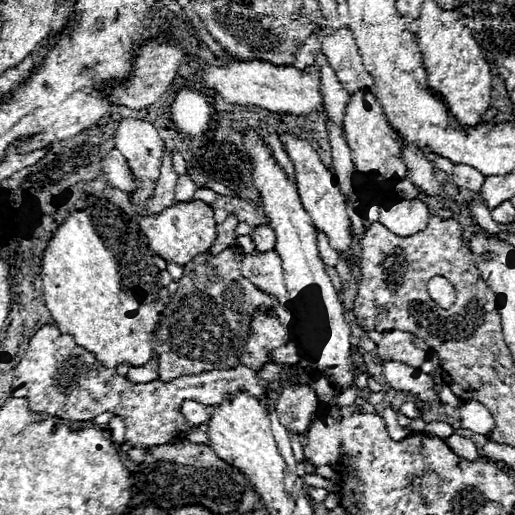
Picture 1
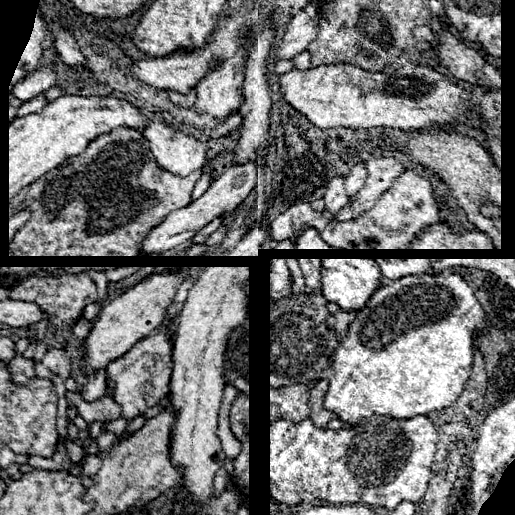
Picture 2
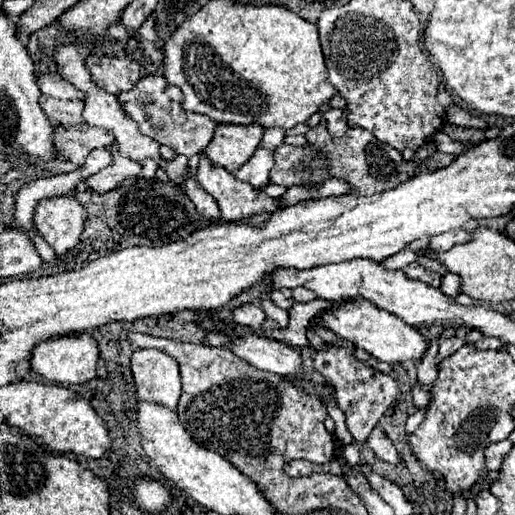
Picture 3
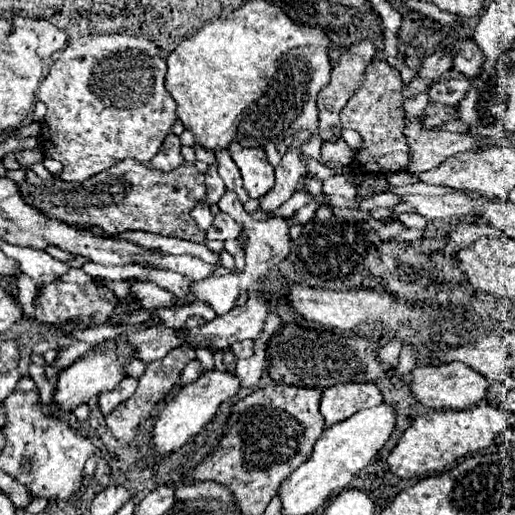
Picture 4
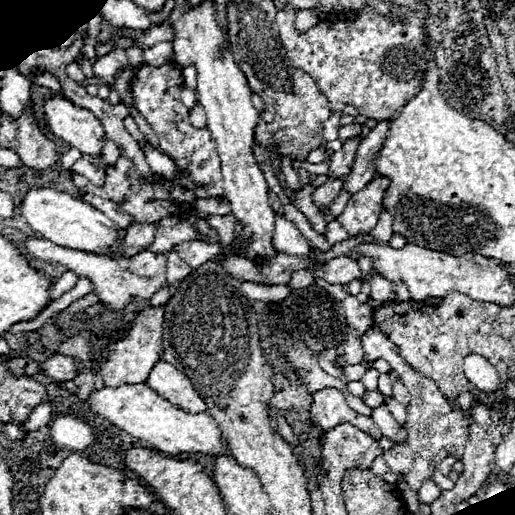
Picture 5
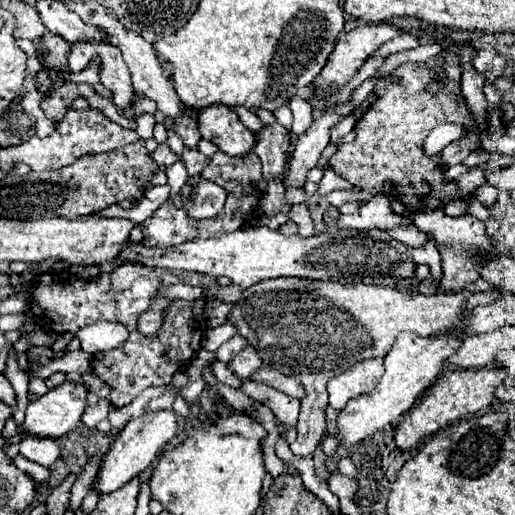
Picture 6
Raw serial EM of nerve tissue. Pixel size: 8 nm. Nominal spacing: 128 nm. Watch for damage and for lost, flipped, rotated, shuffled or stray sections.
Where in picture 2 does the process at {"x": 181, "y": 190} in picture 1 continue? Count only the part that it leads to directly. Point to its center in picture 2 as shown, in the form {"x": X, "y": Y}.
{"x": 335, "y": 196}

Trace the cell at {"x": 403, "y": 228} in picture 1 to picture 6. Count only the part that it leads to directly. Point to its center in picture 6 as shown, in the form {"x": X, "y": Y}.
{"x": 361, "y": 378}

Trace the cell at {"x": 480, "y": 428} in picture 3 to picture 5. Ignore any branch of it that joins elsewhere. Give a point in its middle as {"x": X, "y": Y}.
{"x": 37, "y": 152}

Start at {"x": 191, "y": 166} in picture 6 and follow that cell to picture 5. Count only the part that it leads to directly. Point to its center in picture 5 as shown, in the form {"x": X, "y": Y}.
{"x": 323, "y": 196}

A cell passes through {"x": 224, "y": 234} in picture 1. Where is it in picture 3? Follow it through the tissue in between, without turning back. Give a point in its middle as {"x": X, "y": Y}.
{"x": 256, "y": 172}

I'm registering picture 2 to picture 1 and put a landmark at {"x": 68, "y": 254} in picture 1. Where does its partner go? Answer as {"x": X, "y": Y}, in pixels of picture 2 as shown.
{"x": 443, "y": 354}

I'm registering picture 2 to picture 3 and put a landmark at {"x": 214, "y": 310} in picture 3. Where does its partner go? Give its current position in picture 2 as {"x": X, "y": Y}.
{"x": 214, "y": 211}

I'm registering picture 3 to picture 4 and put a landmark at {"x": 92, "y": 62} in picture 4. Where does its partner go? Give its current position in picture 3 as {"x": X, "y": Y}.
{"x": 390, "y": 25}

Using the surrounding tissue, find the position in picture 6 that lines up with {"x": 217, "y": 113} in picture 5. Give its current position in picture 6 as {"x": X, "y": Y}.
{"x": 105, "y": 253}

